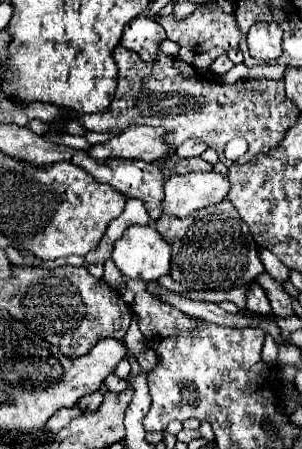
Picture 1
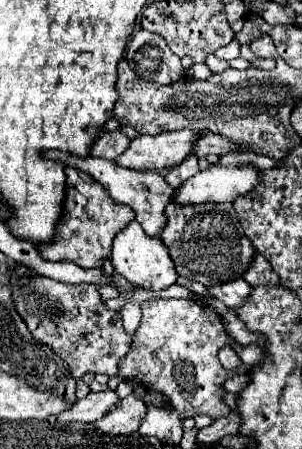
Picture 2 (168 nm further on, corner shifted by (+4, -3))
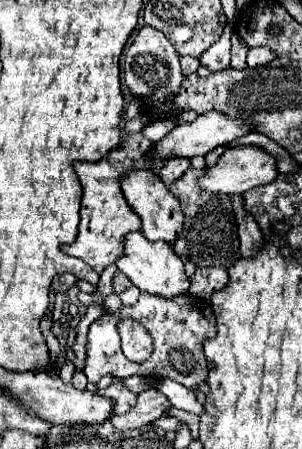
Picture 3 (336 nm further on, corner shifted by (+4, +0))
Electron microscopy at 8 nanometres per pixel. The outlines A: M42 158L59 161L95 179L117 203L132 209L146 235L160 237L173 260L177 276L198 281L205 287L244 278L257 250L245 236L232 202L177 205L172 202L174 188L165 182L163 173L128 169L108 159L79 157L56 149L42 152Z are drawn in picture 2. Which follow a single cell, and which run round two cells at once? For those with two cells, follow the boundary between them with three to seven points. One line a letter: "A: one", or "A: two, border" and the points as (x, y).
A: two, border (171, 202), (163, 211), (165, 223), (159, 233), (160, 236)

